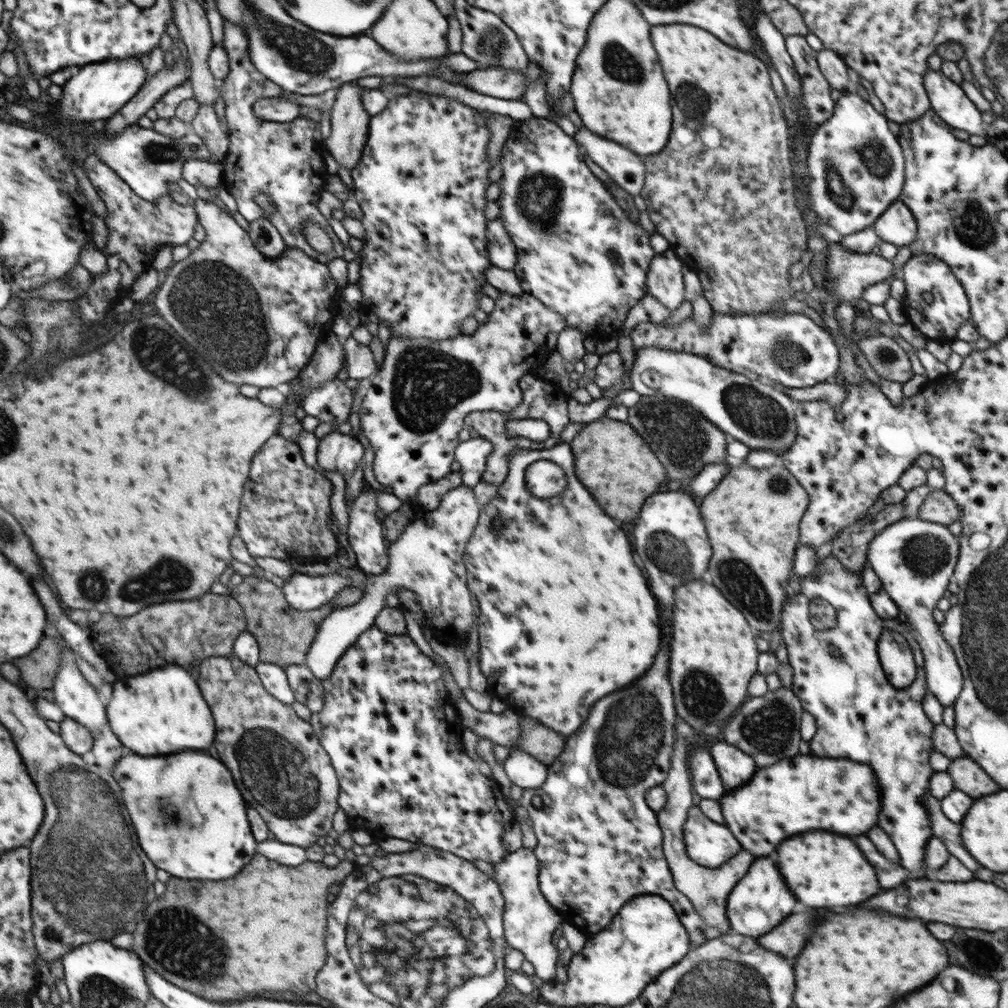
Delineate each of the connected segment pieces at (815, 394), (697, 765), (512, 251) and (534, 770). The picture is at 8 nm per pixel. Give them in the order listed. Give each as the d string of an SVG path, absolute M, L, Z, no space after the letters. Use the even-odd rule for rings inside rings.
M826 380L814 386L806 388L784 388L788 390L788 397L795 402L813 402L821 401L836 410L837 418L841 418L840 407L848 397L846 385L840 385L836 381Z
M697 747L690 753L690 758L687 760L691 784L701 798L718 801L725 791L722 778L709 752L705 748Z
M492 219L487 222L486 237L488 237L488 259L492 266L503 270L513 270L518 261L516 245L510 239L502 219Z
M512 748L504 762L506 775L512 783L523 789L536 790L547 778L547 765L533 758L528 752Z

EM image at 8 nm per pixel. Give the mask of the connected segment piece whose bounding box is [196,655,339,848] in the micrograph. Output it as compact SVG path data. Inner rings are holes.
M232 655L204 659L198 667L196 682L214 714L216 726L220 726L216 730L220 732L220 738L214 740L214 748L220 758L228 762L228 770L232 770L232 778L240 782L244 798L248 798L248 804L258 810L276 840L308 848L315 845L319 838L333 834L332 821L339 810L339 781L311 723L299 718L292 705L276 700L264 688L255 667Z

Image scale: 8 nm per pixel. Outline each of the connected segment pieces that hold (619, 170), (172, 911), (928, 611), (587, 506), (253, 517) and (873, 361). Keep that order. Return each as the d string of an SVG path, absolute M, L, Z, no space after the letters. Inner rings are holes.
M582 126L575 133L574 140L580 143L588 156L628 194L641 194L645 183L644 162L641 155L622 148L610 140L600 138Z
M256 854L256 862L252 862L244 874L238 874L228 882L170 878L166 882L166 894L148 904L144 918L136 924L133 950L136 955L140 954L143 964L150 966L168 982L209 1002L236 1000L262 992L292 992L305 997L316 990L314 978L328 958L328 888L344 881L355 867L356 863L349 860L333 868L307 860L298 868L288 868ZM200 924L204 924L208 934L200 936Z
M908 518L890 524L874 537L872 543L868 546L867 561L872 565L876 575L880 577L882 589L886 590L886 593L898 605L898 609L907 616L906 620L910 623L912 635L922 649L927 690L940 701L942 706L950 706L961 693L963 676L952 648L946 644L946 640L942 638L942 634L938 630L938 623L934 620L933 610L944 596L944 592L949 590L948 585L953 578L959 558L959 538L950 533L946 525L928 522L924 519L912 520Z
M560 441L558 444L543 450L523 450L516 446L510 454L511 463L507 478L497 488L496 496L480 509L480 516L474 527L470 541L466 543L464 551L464 564L467 568L468 590L476 596L480 607L478 620L478 634L480 644L479 665L487 680L486 693L507 704L509 708L522 713L523 716L535 718L550 729L568 737L582 728L585 718L596 700L610 694L616 688L630 684L632 680L640 678L654 662L654 656L660 648L660 620L656 610L656 600L648 590L646 578L642 570L634 564L632 546L626 534L616 526L616 522L596 504L592 494L582 486L574 472L574 454L570 452L571 443ZM537 460L550 460L564 469L568 476L568 488L560 496L552 498L534 498L525 484L525 470ZM502 517L504 526L500 530L492 528L492 519Z
M278 433L268 438L250 464L238 516L238 530L240 530L238 536L246 543L250 556L270 557L281 561L292 560L297 563L302 563L308 558L315 561L333 558L339 550L339 544L328 526L328 519L333 516L330 508L332 493L334 493L332 482L322 472L304 462L302 450L296 442L282 438Z
M879 334L868 338L856 336L855 339L868 364L881 378L903 385L915 375L908 353L893 338Z

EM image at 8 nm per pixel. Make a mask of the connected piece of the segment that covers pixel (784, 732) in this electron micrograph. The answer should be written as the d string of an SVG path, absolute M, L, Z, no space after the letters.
M784 686L768 691L764 696L751 697L742 704L738 714L724 728L721 739L727 744L750 754L756 766L770 766L772 762L793 758L799 754L801 736L802 702L796 698L791 688Z

